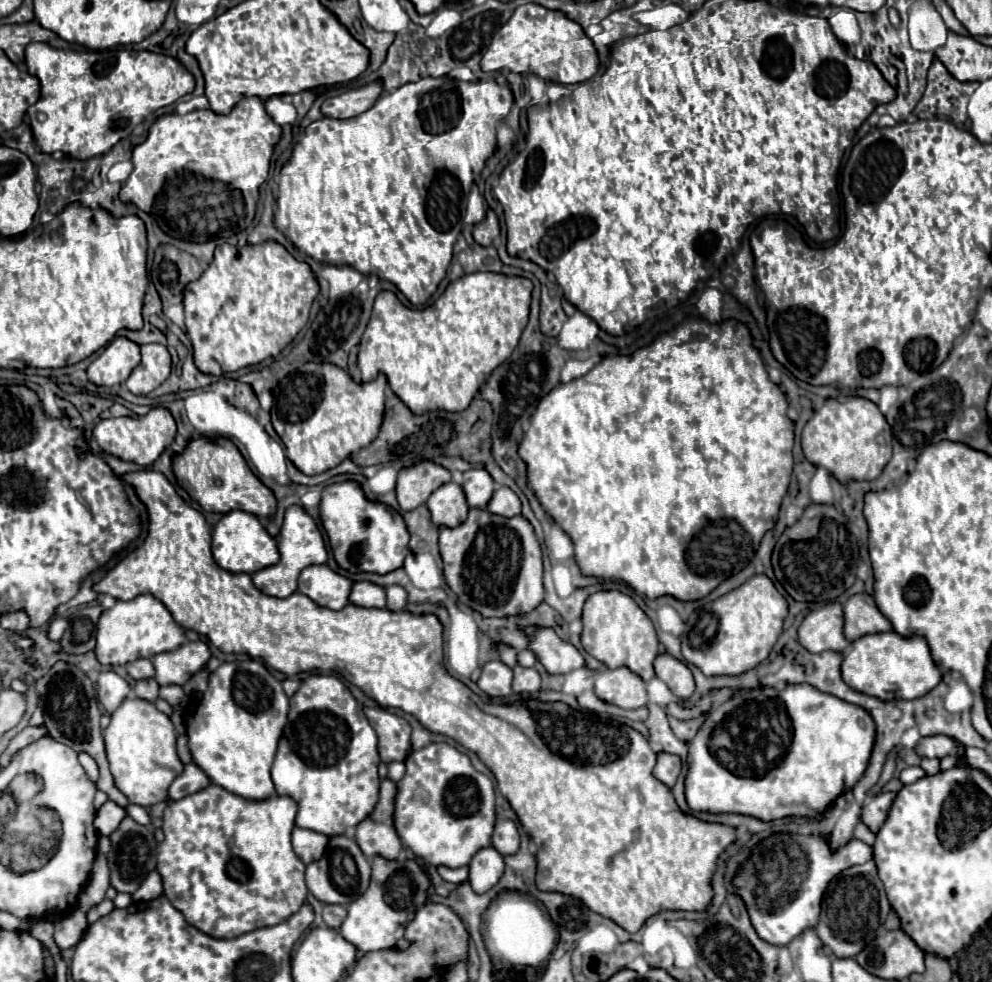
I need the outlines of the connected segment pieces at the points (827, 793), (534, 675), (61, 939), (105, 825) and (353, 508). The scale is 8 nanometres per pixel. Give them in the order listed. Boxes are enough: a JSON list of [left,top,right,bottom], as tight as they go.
[[685,683,875,821],[513,665,541,693],[53,909,88,949],[95,801,125,835],[321,481,409,573]]

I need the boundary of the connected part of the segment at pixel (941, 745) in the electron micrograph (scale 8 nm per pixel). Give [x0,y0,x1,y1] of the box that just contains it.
[915,735,969,767]

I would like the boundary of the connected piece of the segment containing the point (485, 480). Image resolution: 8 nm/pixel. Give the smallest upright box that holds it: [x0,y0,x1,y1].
[463,469,495,507]

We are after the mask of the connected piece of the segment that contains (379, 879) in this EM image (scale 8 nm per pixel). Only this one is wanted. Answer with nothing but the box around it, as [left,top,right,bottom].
[341,855,431,953]

